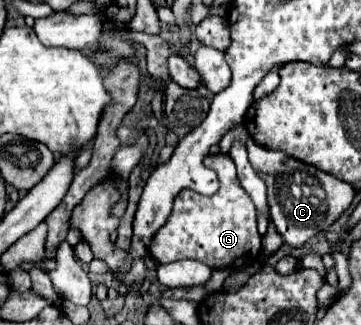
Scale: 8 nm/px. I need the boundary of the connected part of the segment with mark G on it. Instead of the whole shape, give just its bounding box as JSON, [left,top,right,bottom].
[150,155,262,269]

